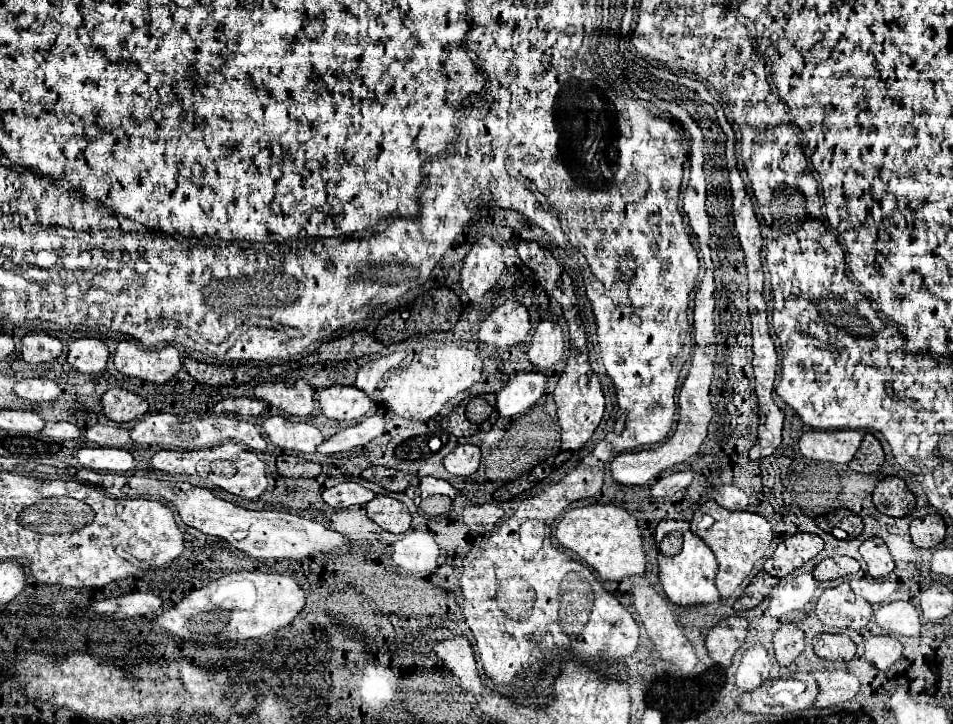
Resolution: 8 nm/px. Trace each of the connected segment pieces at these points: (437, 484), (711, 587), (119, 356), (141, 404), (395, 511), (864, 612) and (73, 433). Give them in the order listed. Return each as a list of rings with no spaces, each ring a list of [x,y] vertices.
[[[431,476],[421,478],[421,482],[419,482],[417,488],[421,492],[421,498],[433,496],[433,494],[447,494],[451,500],[455,500],[455,496],[457,496],[455,488],[447,480],[439,480],[439,478],[431,478]]]
[[[663,520],[657,526],[655,540],[663,540],[669,534],[681,534],[683,536],[683,548],[677,556],[665,558],[659,556],[659,582],[663,592],[667,594],[669,602],[675,606],[689,606],[689,604],[715,604],[719,602],[719,592],[715,588],[715,572],[717,572],[717,560],[711,552],[711,548],[699,538],[689,532],[689,522],[683,520]]]
[[[127,340],[119,342],[113,362],[121,374],[151,382],[167,382],[181,370],[181,356],[177,348],[167,346],[161,350],[141,350]]]
[[[119,386],[109,388],[101,396],[101,406],[105,416],[111,418],[113,422],[131,422],[147,412],[147,400]]]
[[[377,494],[367,506],[367,516],[379,524],[383,530],[393,532],[393,534],[401,534],[409,530],[411,524],[411,514],[407,510],[407,506],[395,498]]]
[[[847,582],[829,588],[821,594],[815,606],[817,618],[833,628],[865,628],[871,620],[871,604],[861,596],[855,596]]]
[[[47,422],[41,430],[43,436],[51,436],[55,440],[75,440],[79,438],[79,428],[71,422]]]

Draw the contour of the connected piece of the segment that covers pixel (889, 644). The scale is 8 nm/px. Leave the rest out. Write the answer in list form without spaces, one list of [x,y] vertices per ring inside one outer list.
[[[873,636],[865,644],[865,660],[877,670],[889,670],[901,658],[903,646],[891,636]]]

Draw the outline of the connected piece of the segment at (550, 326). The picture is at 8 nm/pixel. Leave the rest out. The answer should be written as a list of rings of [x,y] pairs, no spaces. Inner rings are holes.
[[[543,320],[533,334],[533,340],[527,350],[527,358],[537,368],[545,370],[555,366],[561,360],[563,352],[565,352],[565,342],[563,342],[561,326],[551,320]]]

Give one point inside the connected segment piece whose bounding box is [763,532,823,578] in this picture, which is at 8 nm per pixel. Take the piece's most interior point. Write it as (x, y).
(794, 551)

